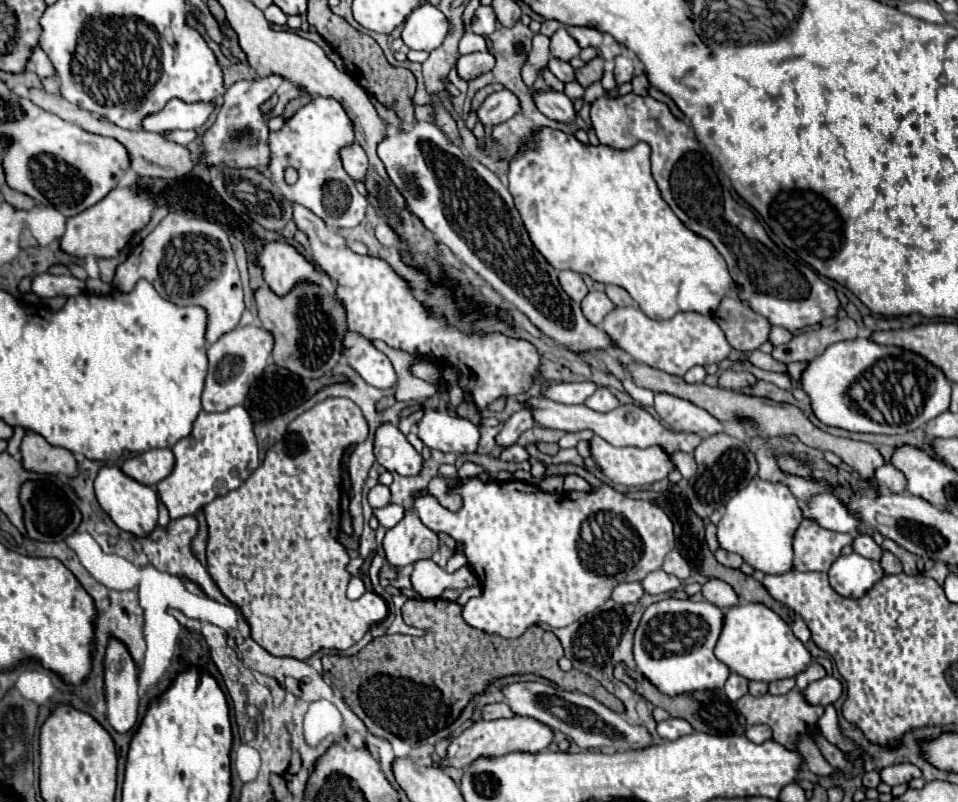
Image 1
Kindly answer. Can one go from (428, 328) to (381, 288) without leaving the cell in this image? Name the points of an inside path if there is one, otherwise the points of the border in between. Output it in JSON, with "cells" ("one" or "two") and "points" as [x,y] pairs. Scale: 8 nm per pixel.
{"cells":"one","points":[[385,309]]}

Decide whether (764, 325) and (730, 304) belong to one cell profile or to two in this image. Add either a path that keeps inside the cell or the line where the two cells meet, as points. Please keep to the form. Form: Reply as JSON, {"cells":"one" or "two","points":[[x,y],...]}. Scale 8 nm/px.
{"cells":"one","points":[[744,320]]}

